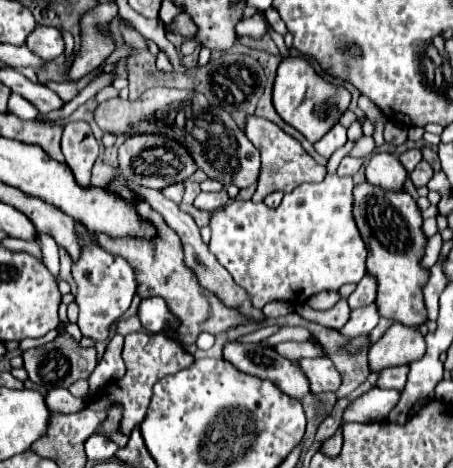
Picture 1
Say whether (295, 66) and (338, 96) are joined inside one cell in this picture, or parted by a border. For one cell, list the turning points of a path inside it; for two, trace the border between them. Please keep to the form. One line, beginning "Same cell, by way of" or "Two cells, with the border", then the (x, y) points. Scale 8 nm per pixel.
Same cell, by way of (298, 82), (311, 79)

